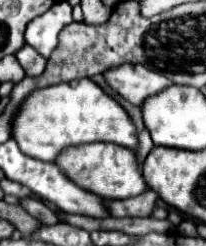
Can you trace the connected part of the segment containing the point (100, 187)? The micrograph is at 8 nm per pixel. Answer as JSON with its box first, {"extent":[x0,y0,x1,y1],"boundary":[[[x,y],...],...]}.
{"extent":[53,143,147,199],"boundary":[[[85,143],[85,145],[67,147],[63,153],[59,153],[59,159],[55,159],[53,163],[75,185],[79,185],[81,189],[91,191],[103,199],[129,199],[147,189],[135,153],[131,149],[119,147],[115,143]]]}

